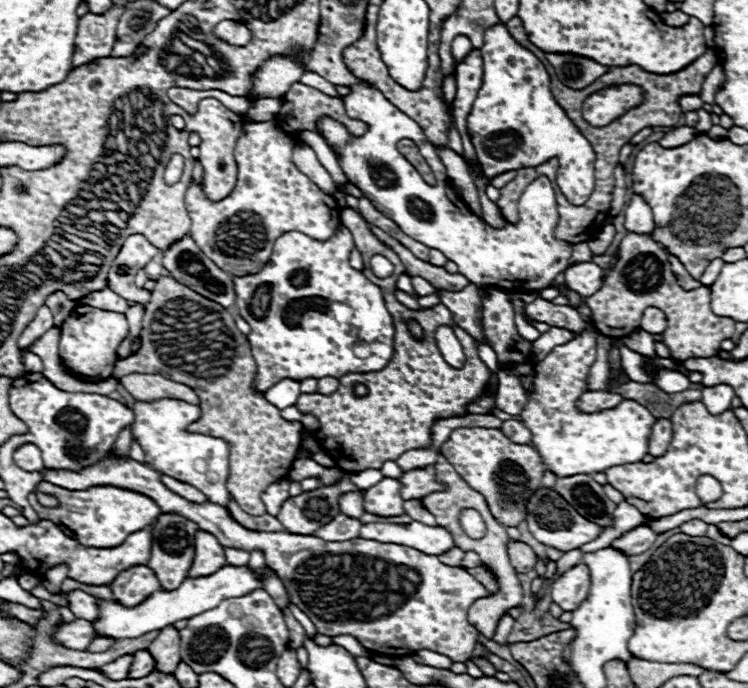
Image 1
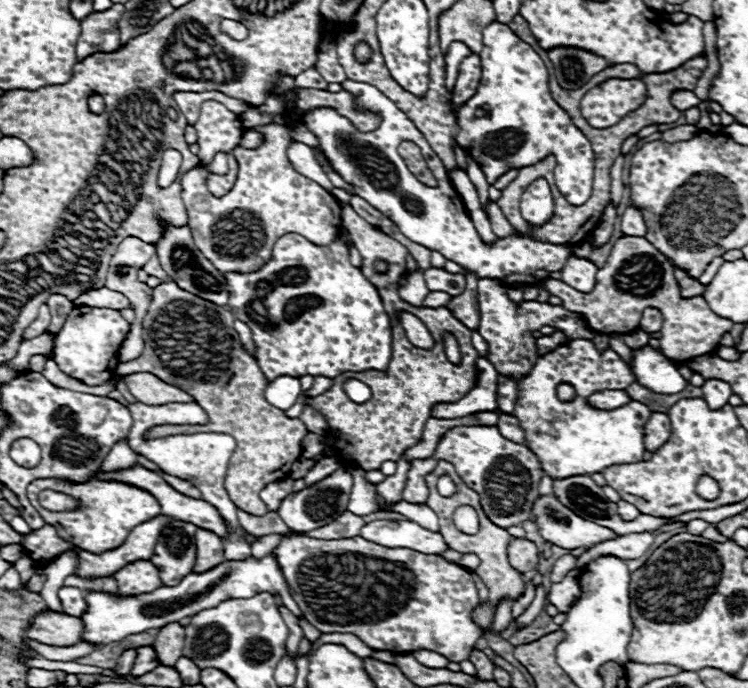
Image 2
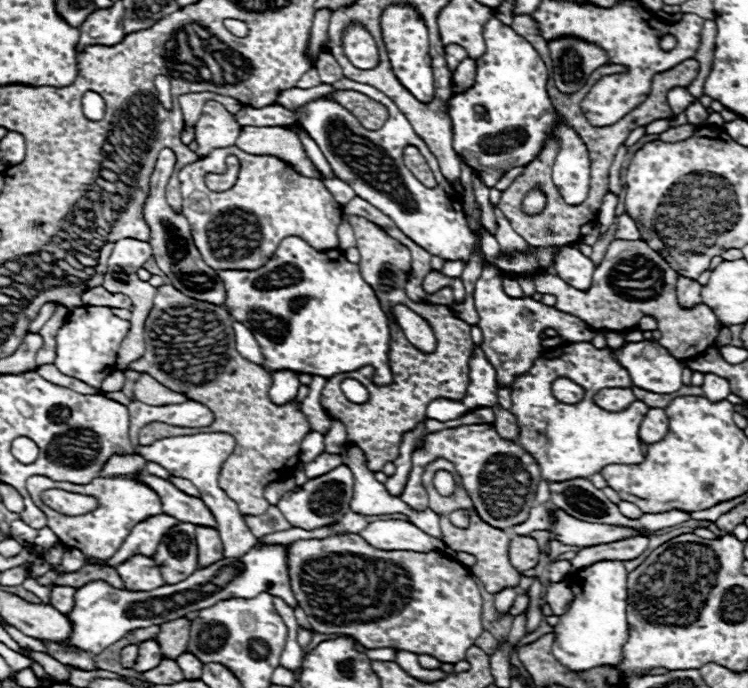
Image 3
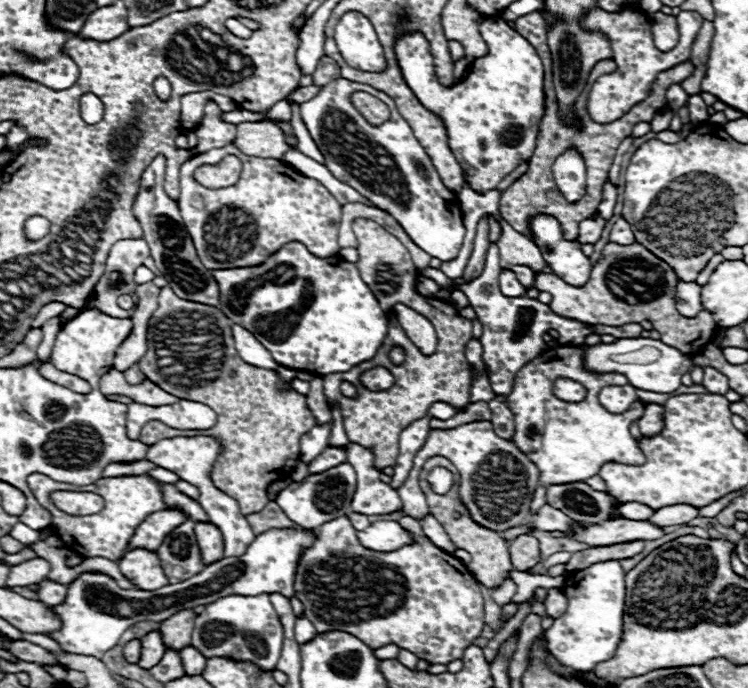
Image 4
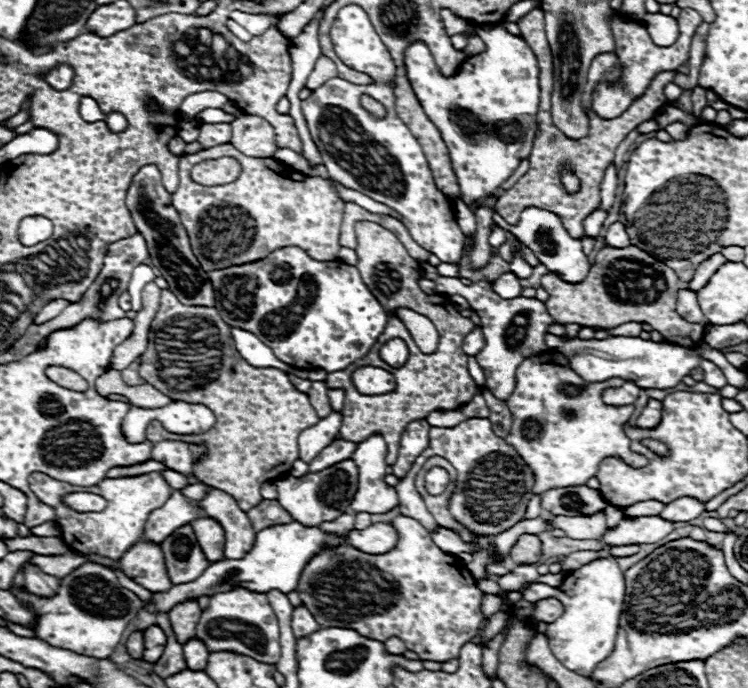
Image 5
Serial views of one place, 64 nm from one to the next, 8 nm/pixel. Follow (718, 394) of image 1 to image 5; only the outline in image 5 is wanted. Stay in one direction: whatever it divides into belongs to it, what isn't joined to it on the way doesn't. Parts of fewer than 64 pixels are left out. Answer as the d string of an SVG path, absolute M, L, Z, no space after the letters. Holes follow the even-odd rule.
M702 360L700 368L704 370L704 382L706 384L710 384L714 388L724 388L728 384L724 374L722 374L722 370L716 364L710 364L710 360Z

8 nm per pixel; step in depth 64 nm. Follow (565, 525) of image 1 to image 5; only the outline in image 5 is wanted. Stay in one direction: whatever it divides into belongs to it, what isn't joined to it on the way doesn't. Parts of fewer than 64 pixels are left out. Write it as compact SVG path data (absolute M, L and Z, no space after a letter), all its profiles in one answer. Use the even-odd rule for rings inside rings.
M640 516L624 518L618 528L606 530L602 540L612 546L622 544L654 544L674 530L674 522L660 516Z

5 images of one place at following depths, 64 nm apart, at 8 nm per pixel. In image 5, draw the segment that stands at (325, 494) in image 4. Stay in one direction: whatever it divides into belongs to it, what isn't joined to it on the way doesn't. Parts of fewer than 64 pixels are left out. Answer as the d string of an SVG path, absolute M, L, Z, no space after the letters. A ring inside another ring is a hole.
M342 460L330 468L324 468L322 472L308 472L302 478L282 476L274 480L274 484L278 488L278 502L296 522L304 526L318 526L338 518L344 512L350 512L350 502L358 488L358 466L354 460Z

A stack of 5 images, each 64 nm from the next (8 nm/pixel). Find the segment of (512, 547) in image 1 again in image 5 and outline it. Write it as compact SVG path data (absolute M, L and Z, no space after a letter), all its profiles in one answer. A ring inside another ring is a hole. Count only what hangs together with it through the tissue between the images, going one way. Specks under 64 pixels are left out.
M524 534L518 538L510 552L510 560L514 564L534 564L540 560L542 554L542 542L536 534Z

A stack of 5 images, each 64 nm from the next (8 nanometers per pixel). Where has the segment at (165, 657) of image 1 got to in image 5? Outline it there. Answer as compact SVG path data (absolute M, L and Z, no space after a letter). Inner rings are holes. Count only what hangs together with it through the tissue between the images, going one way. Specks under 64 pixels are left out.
M188 600L182 604L176 604L170 610L170 622L172 622L172 630L178 636L180 644L188 642L194 636L194 630L198 626L198 618L200 618L202 610L198 606L196 600Z

